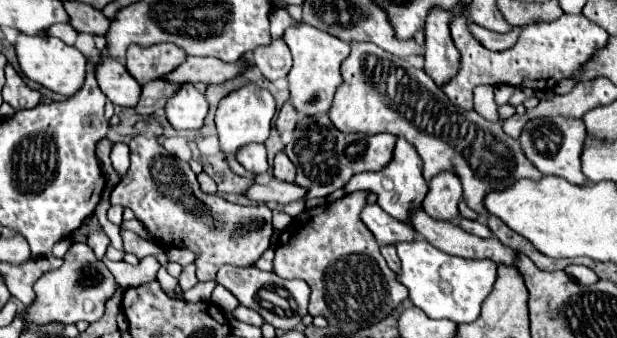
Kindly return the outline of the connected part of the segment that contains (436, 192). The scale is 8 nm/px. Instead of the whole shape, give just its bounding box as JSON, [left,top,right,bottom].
[422,171,462,221]

